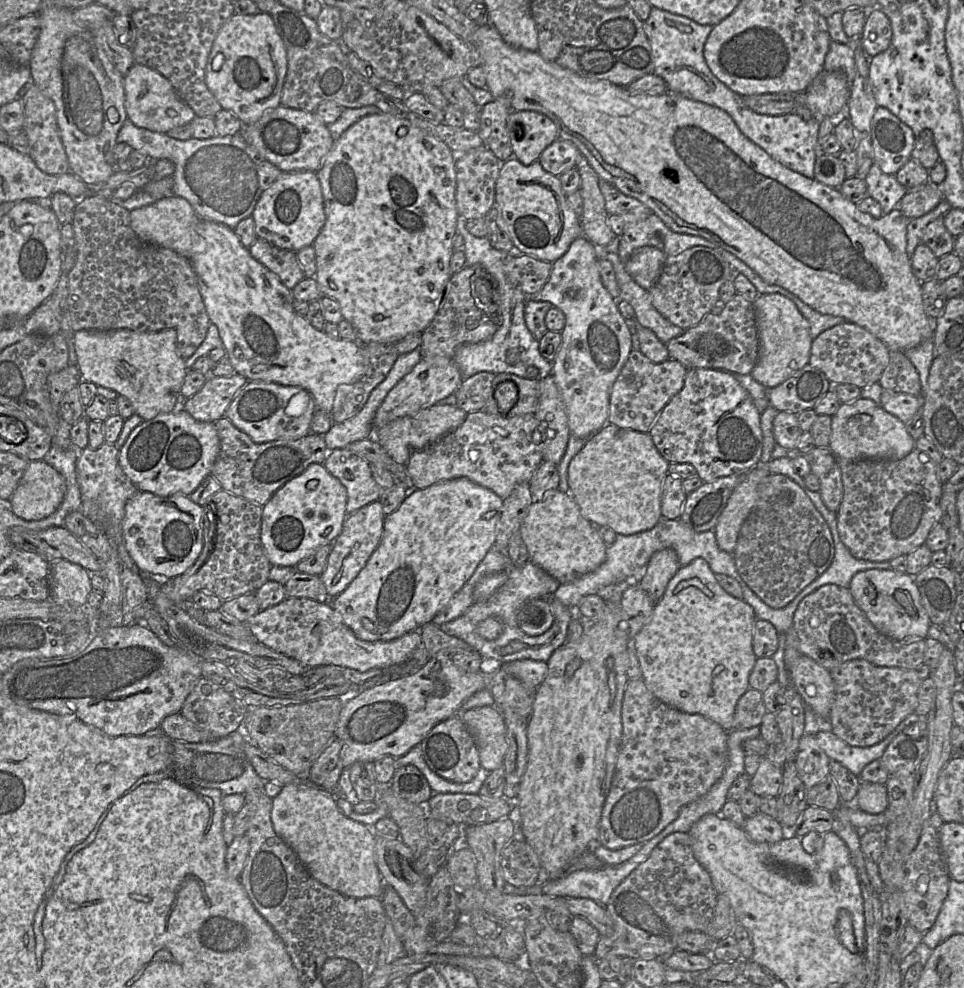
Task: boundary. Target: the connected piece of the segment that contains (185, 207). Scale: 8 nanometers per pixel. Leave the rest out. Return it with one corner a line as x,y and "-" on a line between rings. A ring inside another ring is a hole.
171,195
154,203
129,211
130,227
142,241
171,249
179,255
191,259
193,254
206,248
204,238
197,233
200,218
189,202
183,197

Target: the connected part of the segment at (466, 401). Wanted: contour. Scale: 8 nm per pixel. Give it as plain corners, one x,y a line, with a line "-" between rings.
478,372
466,380
454,392
456,405
467,413
481,411
489,396
493,395
492,381
495,378
493,372

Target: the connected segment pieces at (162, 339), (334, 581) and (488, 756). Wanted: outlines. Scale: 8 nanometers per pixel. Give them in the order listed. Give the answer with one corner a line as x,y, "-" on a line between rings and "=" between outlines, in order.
126,328
75,331
73,343
82,380
112,389
119,395
125,396
131,402
134,413
143,420
150,420
160,413
170,413
174,409
179,409
177,398
187,369
185,359
177,353
176,336
176,330
172,328
156,332
139,332
=
379,500
346,516
340,535
332,543
326,567
319,576
330,599
343,592
364,568
382,539
385,517
=
495,706
469,709
461,719
474,737
482,768
489,772
500,768
508,749
502,713

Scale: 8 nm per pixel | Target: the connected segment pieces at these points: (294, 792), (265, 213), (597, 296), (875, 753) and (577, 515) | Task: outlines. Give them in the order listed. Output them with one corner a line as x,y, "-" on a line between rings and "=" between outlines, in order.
307,781
286,784
272,799
273,829
324,886
347,897
381,899
384,883
375,862
375,834
371,827
346,817
335,800
333,792
=
283,172
262,192
251,216
257,238
294,252
312,246
325,223
322,190
316,172
=
584,235
576,238
566,253
552,263
550,276
542,289
527,295
528,300
548,301
565,315
561,347
552,362
551,374
564,401
571,435
588,439
608,423
611,389
632,350
630,324
623,318
617,301
602,283
595,245
=
805,705
805,731
813,734
819,746
830,760
837,761
855,776
860,776
865,766
880,759
891,741
906,727
925,720
915,713
908,715
887,737
870,747
851,746
838,738
832,731
829,720
823,722
811,708
=
553,489
539,502
532,503
520,525
529,560
561,583
570,582
600,567
606,559
607,545
594,524
585,519
571,495

